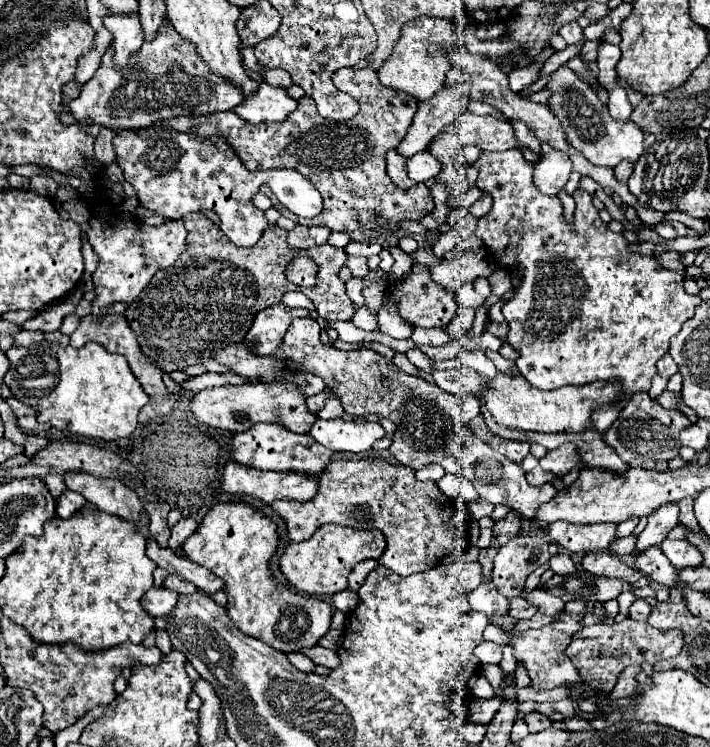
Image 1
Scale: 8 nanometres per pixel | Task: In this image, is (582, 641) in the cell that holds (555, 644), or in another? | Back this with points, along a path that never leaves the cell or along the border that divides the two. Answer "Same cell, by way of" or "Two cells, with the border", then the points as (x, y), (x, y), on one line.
Two cells, with the border (582, 627), (573, 635), (571, 642), (565, 649), (565, 655), (578, 669), (581, 684), (589, 686), (590, 690)

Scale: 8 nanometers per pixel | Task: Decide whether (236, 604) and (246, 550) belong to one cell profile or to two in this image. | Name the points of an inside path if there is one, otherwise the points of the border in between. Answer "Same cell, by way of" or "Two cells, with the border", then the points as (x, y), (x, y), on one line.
Same cell, by way of (235, 555)

